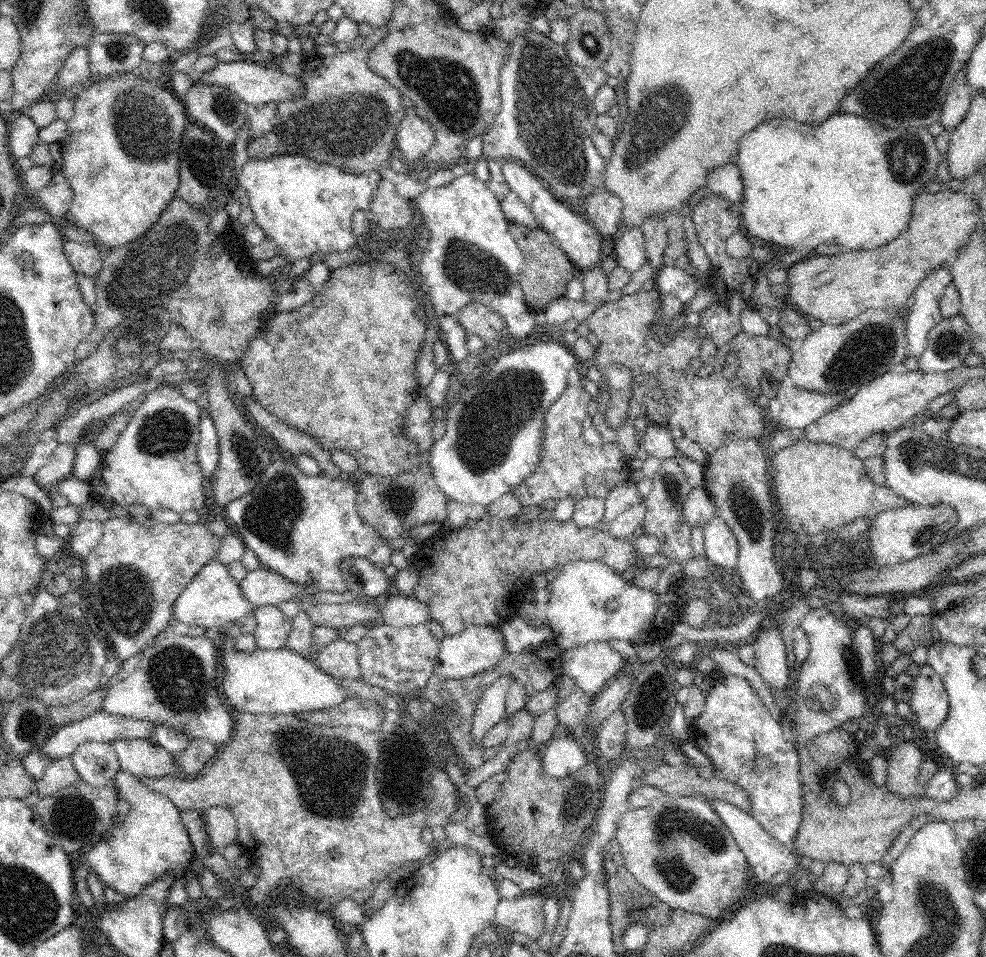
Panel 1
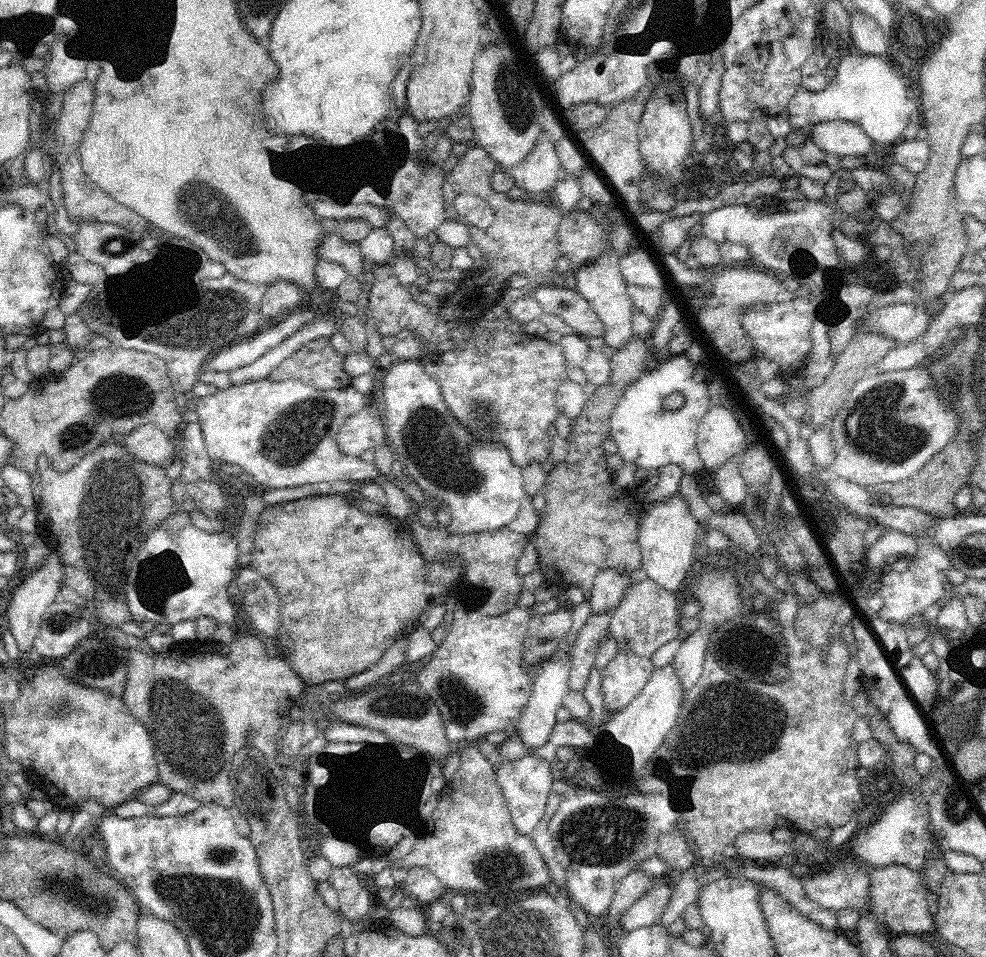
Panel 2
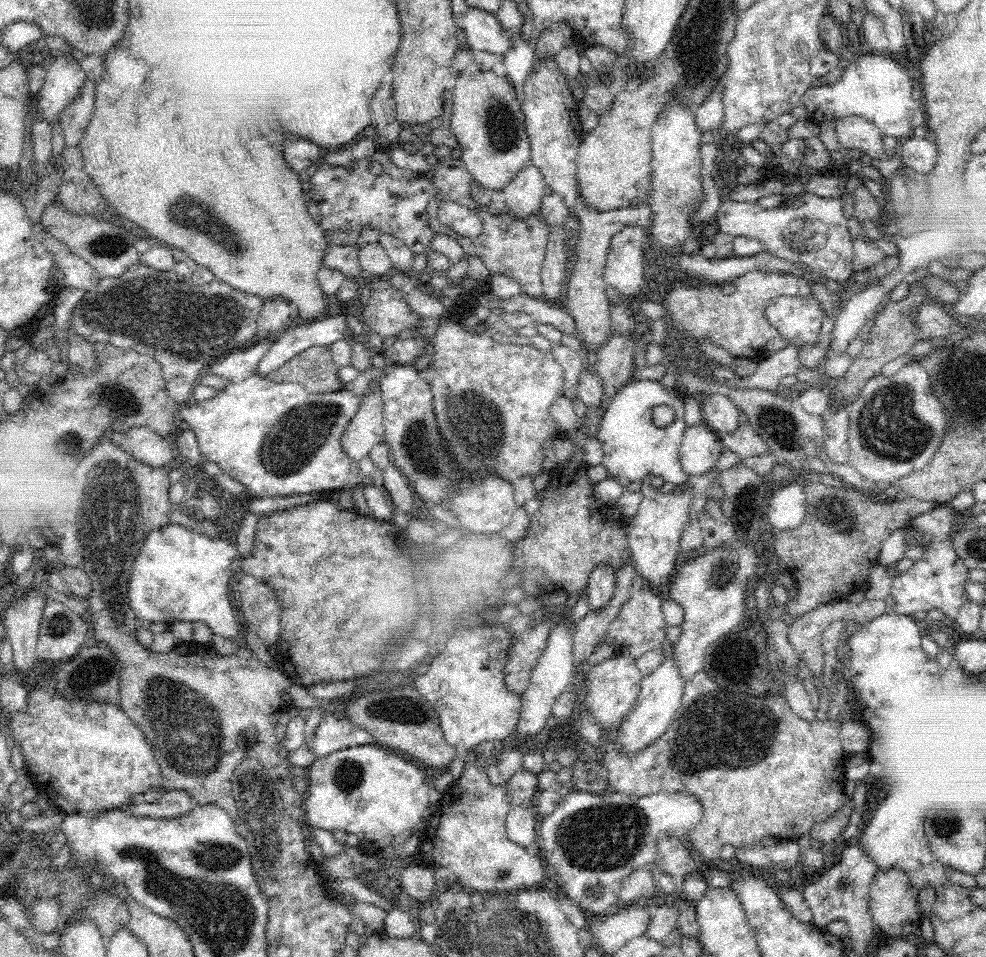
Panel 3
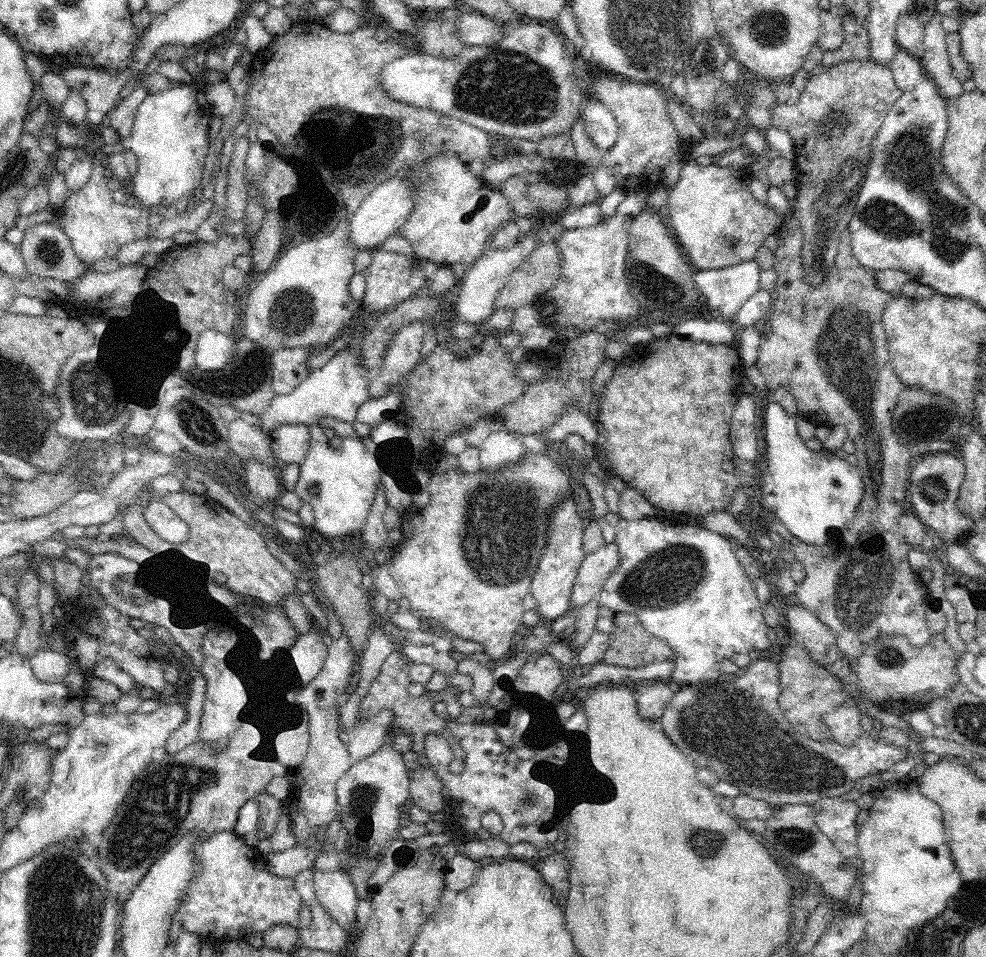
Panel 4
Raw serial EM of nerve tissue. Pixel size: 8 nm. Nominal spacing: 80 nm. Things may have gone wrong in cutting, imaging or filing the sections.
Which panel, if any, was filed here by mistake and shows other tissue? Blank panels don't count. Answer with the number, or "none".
none

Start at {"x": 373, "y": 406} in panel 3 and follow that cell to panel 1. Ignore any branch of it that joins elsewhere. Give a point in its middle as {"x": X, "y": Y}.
{"x": 477, "y": 319}

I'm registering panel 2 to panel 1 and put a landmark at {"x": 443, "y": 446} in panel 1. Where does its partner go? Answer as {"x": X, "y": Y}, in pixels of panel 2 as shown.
{"x": 454, "y": 511}

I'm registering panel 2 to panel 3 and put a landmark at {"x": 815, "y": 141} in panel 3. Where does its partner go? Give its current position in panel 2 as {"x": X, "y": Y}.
{"x": 806, "y": 146}

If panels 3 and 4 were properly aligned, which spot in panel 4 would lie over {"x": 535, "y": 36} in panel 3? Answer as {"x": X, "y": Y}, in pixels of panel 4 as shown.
{"x": 297, "y": 883}

